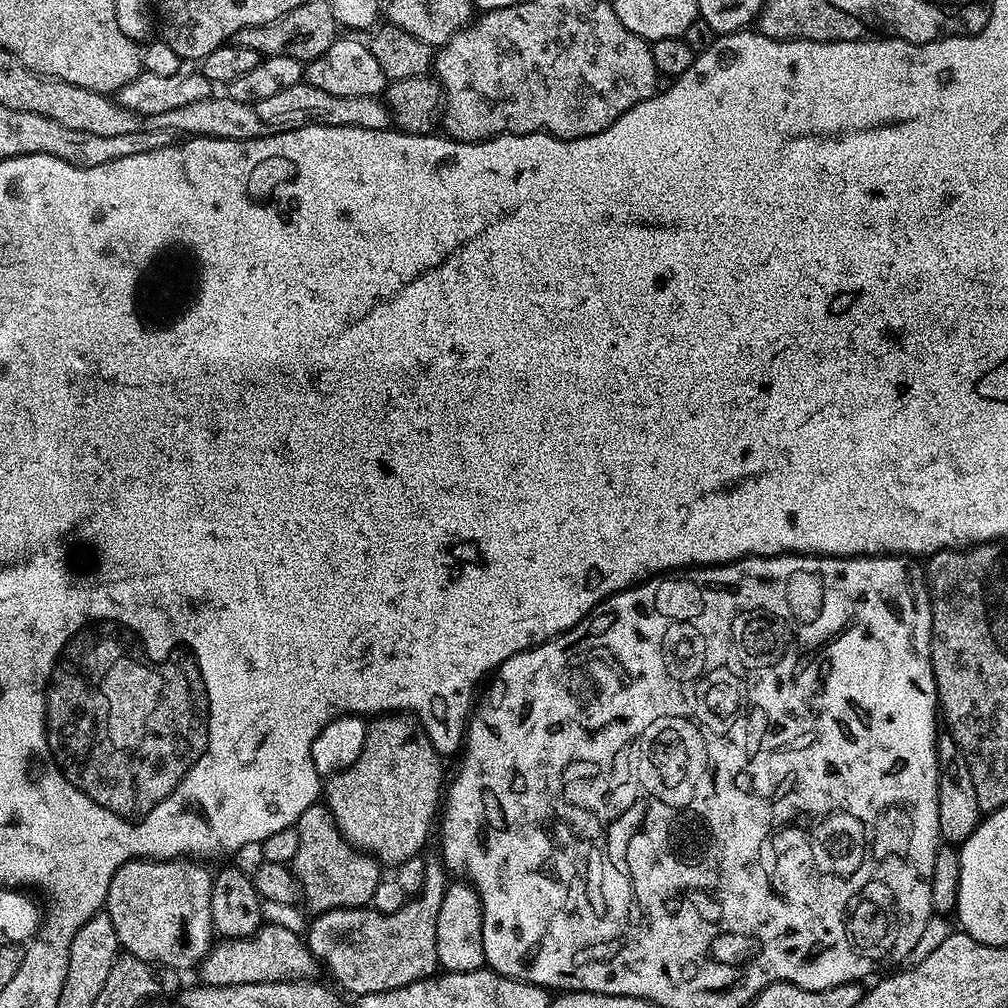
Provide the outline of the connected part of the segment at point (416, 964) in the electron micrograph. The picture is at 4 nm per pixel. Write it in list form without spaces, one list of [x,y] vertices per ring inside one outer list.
[[[429,859],[425,866],[425,881],[422,882],[421,890],[411,898],[405,899],[402,910],[394,910],[394,914],[382,914],[374,912],[367,907],[362,908],[335,908],[329,912],[322,912],[313,915],[311,918],[312,925],[308,928],[308,936],[306,935],[306,943],[309,950],[312,951],[312,956],[321,965],[328,967],[328,972],[345,988],[348,992],[353,992],[353,997],[359,998],[366,994],[374,994],[375,992],[385,992],[386,990],[394,990],[398,986],[406,986],[415,980],[426,980],[429,976],[435,976],[438,972],[438,910],[442,907],[442,898],[446,894],[450,883],[449,873],[446,871],[443,863],[439,859]]]

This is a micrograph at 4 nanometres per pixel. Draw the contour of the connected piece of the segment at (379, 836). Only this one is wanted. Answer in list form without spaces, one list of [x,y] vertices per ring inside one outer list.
[[[380,714],[367,725],[365,746],[361,751],[360,757],[358,757],[349,768],[327,777],[326,783],[322,788],[322,800],[323,803],[327,804],[340,833],[344,835],[355,848],[360,849],[361,852],[367,855],[376,857],[381,865],[388,866],[388,864],[391,864],[391,866],[397,866],[406,862],[412,856],[421,855],[421,853],[424,852],[424,843],[427,842],[428,835],[430,835],[431,832],[433,835],[434,825],[438,820],[438,809],[442,804],[442,786],[440,790],[440,779],[443,778],[444,772],[440,769],[440,763],[442,763],[440,753],[437,752],[436,747],[430,742],[428,735],[423,732],[420,722],[415,716],[411,714]]]

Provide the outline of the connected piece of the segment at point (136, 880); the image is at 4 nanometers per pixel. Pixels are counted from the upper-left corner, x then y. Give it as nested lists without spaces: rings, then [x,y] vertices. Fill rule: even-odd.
[[[192,858],[174,860],[128,860],[114,874],[108,887],[106,914],[114,922],[121,949],[129,956],[137,956],[146,962],[185,970],[195,969],[208,949],[214,943],[212,919],[210,918],[210,890],[212,889],[211,871],[203,868],[203,863]]]

